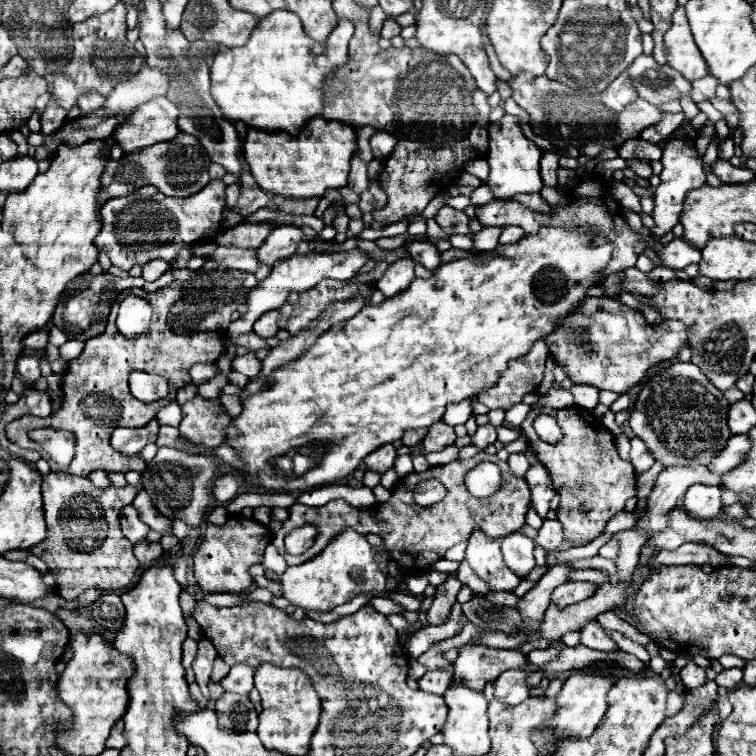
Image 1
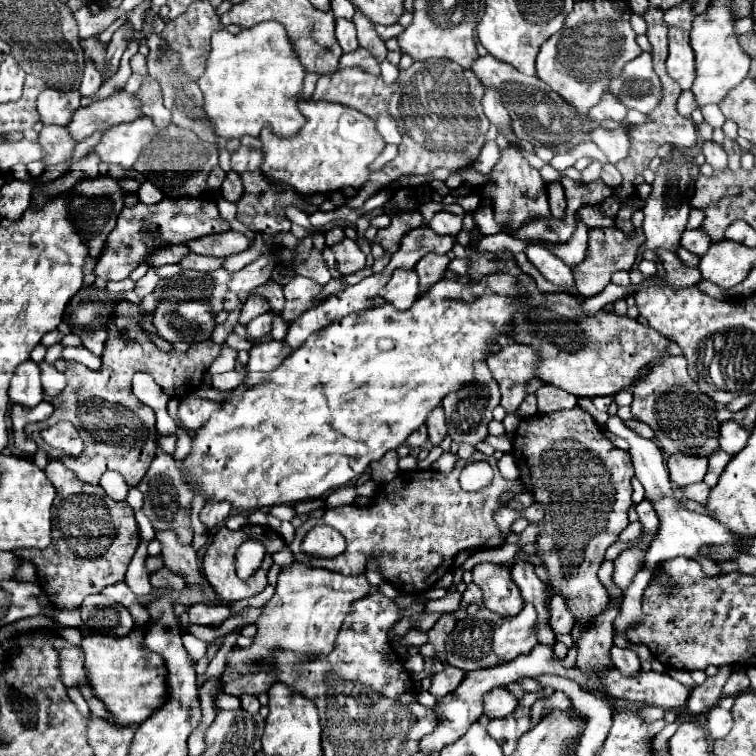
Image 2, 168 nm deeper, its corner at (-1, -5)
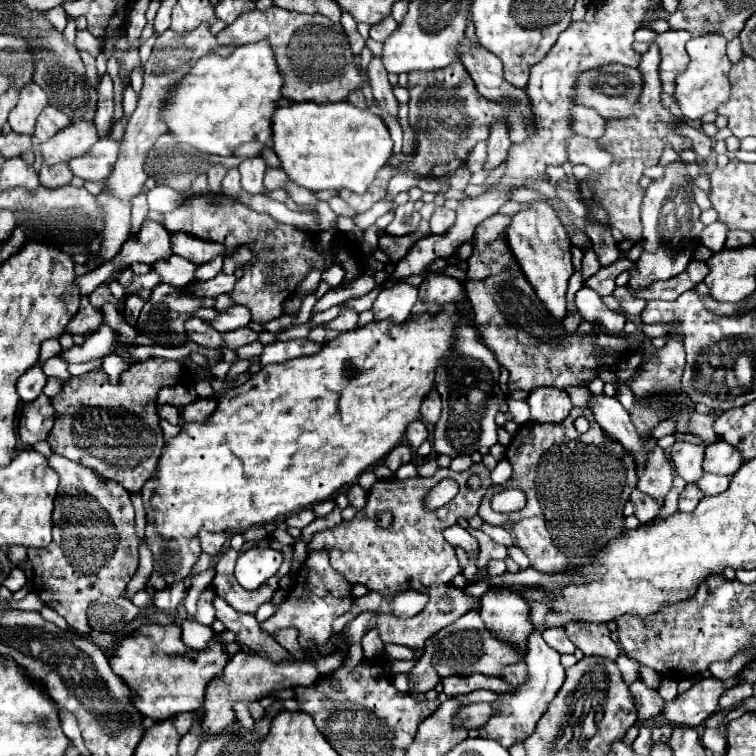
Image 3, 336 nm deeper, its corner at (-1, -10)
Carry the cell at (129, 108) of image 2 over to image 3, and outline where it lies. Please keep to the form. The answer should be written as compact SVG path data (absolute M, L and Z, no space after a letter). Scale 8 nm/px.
M84 120L74 122L40 146L42 164L54 166L60 162L68 162L76 156L82 156L96 140L98 140L98 132L92 122L84 122Z

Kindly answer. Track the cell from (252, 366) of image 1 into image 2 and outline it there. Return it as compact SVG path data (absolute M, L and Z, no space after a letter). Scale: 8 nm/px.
M280 341L270 343L258 343L250 349L250 359L246 365L246 371L272 371L276 369L284 357L288 357L292 351L284 347Z

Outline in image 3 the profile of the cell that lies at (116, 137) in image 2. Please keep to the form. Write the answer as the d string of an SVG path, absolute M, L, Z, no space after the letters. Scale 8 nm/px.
M100 138L86 154L68 162L70 172L88 182L104 182L114 168L118 144L112 138Z

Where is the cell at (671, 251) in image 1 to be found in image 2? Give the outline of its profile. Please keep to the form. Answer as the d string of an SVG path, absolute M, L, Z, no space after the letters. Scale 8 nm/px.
M700 229L684 231L684 233L682 233L682 239L680 239L680 245L682 245L686 251L702 257L702 255L708 251L708 247L710 247L710 237L706 237L706 233L700 233Z

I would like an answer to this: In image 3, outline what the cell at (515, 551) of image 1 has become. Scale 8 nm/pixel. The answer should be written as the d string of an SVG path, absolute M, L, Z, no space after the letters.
M530 602L530 620L534 624L534 632L530 634L528 652L524 656L524 662L528 668L528 678L524 684L516 686L514 690L498 694L498 700L492 702L494 714L490 716L486 726L482 726L478 730L480 738L498 740L504 748L510 748L512 744L522 742L524 738L528 738L534 732L538 720L542 718L550 700L556 696L556 692L560 690L560 686L564 682L564 668L560 666L560 654L556 650L550 650L550 646L542 640L542 618L546 618L546 606L542 606L542 602Z

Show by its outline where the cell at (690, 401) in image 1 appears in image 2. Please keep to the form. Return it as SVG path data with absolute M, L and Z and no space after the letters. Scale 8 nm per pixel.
M666 357L662 365L654 367L634 385L632 415L654 431L656 443L666 455L684 453L692 457L708 457L718 451L720 421L716 419L718 403L702 393L688 377L684 357Z

